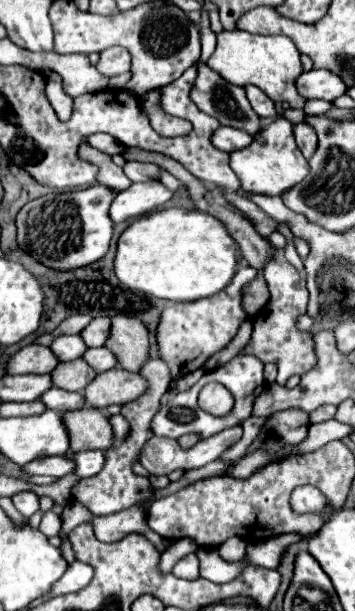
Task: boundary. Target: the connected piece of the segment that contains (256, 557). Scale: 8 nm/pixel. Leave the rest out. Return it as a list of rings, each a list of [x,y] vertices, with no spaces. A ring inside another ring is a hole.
[[[284,534],[284,536],[260,540],[260,544],[250,542],[248,552],[246,552],[246,558],[248,558],[246,562],[258,564],[264,568],[278,568],[282,554],[288,550],[288,546],[292,546],[300,540],[302,540],[300,534]]]

